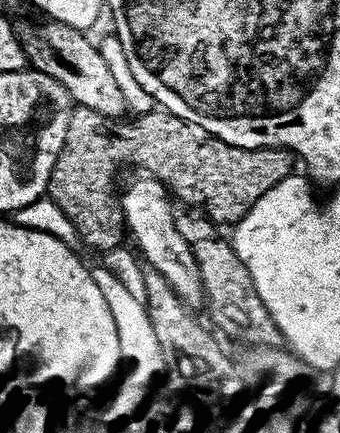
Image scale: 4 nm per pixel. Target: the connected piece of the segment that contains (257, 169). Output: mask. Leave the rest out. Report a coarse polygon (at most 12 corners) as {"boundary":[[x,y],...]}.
{"boundary":[[73,106],[46,195],[97,253],[126,239],[116,167],[229,225],[293,174],[163,109]]}

